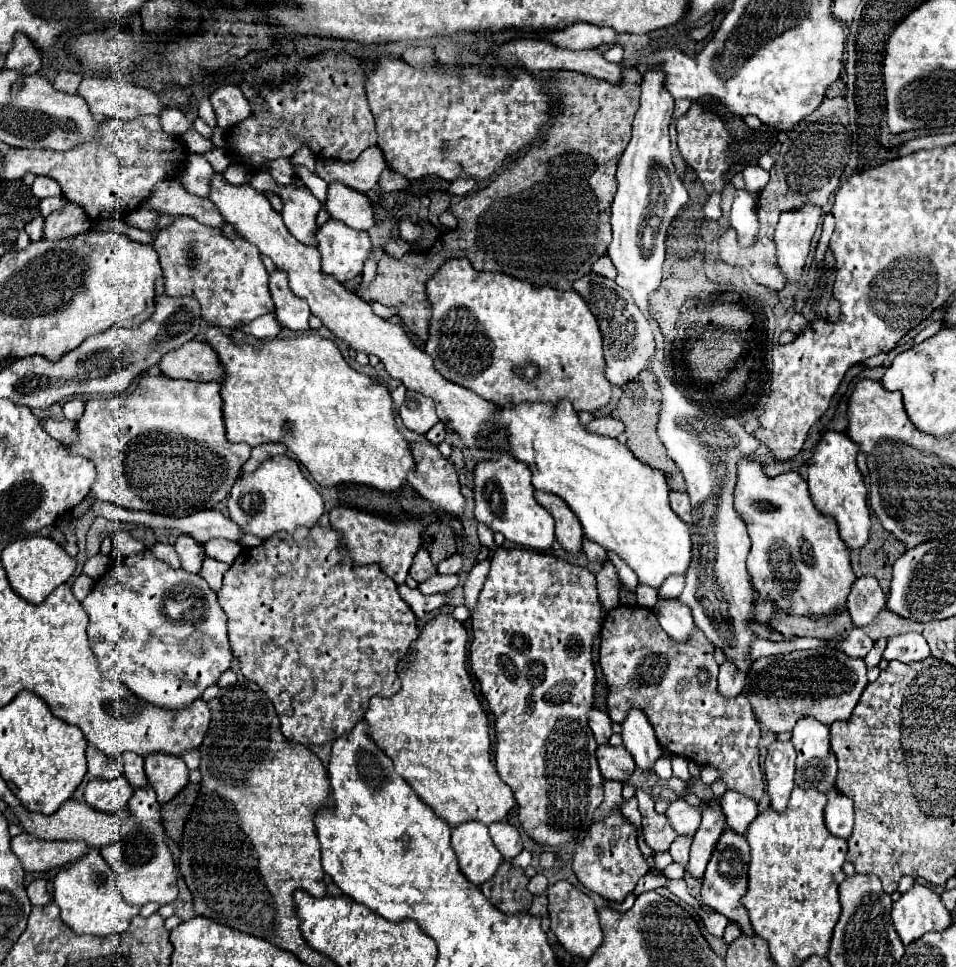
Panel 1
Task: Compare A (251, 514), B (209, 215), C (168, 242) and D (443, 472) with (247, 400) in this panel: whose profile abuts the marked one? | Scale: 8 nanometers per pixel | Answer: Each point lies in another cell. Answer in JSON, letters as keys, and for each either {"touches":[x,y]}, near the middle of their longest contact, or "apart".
{"A":{"touches":[294,458]},"B":"apart","C":{"touches":[219,326]},"D":{"touches":[413,459]}}

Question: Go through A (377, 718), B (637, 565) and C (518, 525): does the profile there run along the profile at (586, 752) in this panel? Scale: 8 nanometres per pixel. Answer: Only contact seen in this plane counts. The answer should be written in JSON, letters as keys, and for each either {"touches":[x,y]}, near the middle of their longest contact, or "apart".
{"A":{"touches":[493,758]},"B":"apart","C":{"touches":[534,549]}}

